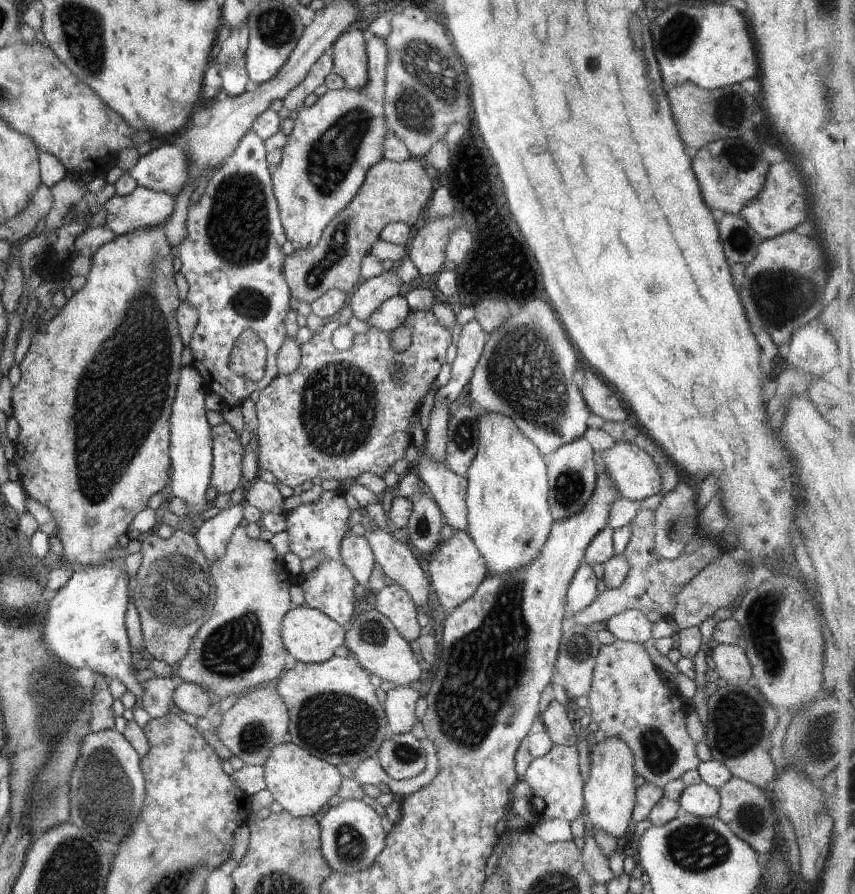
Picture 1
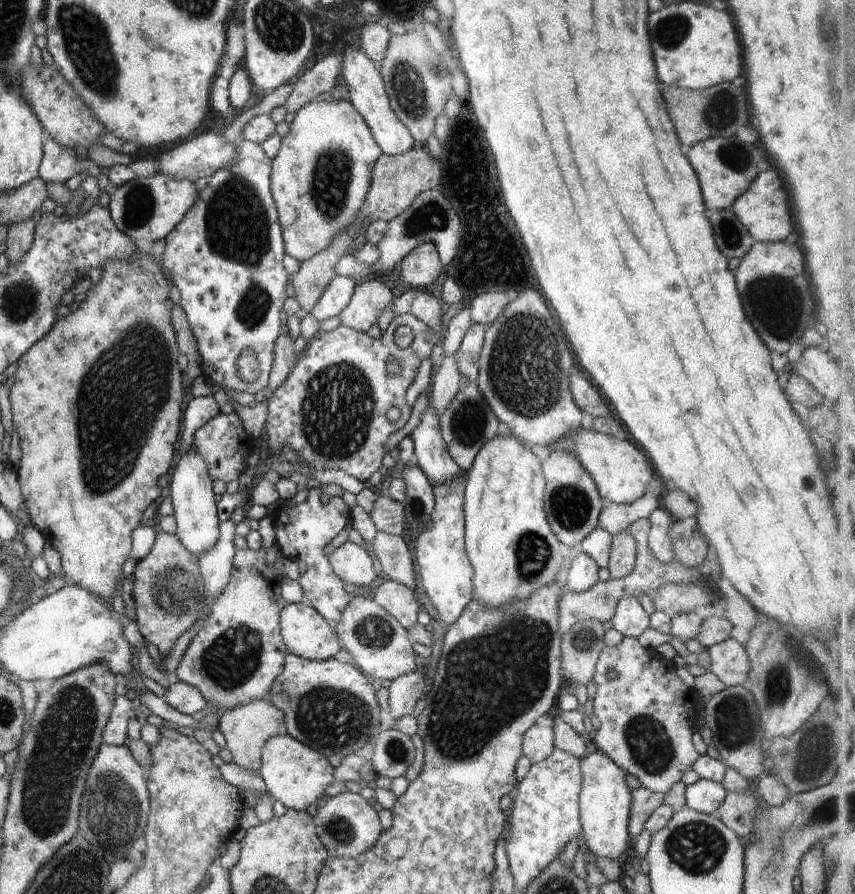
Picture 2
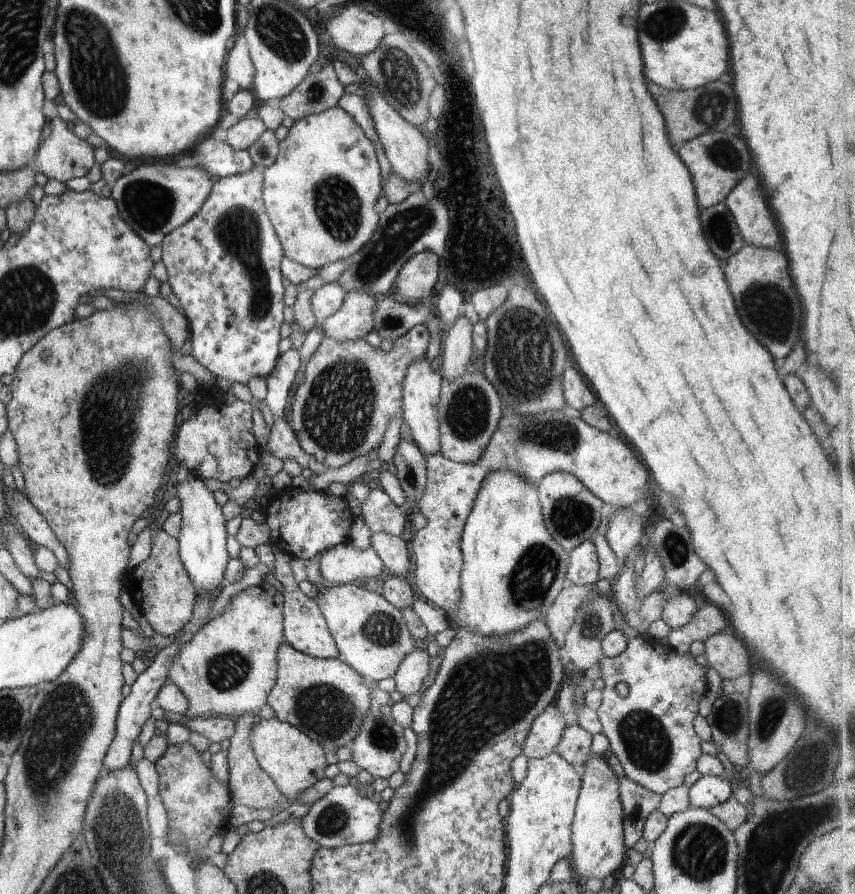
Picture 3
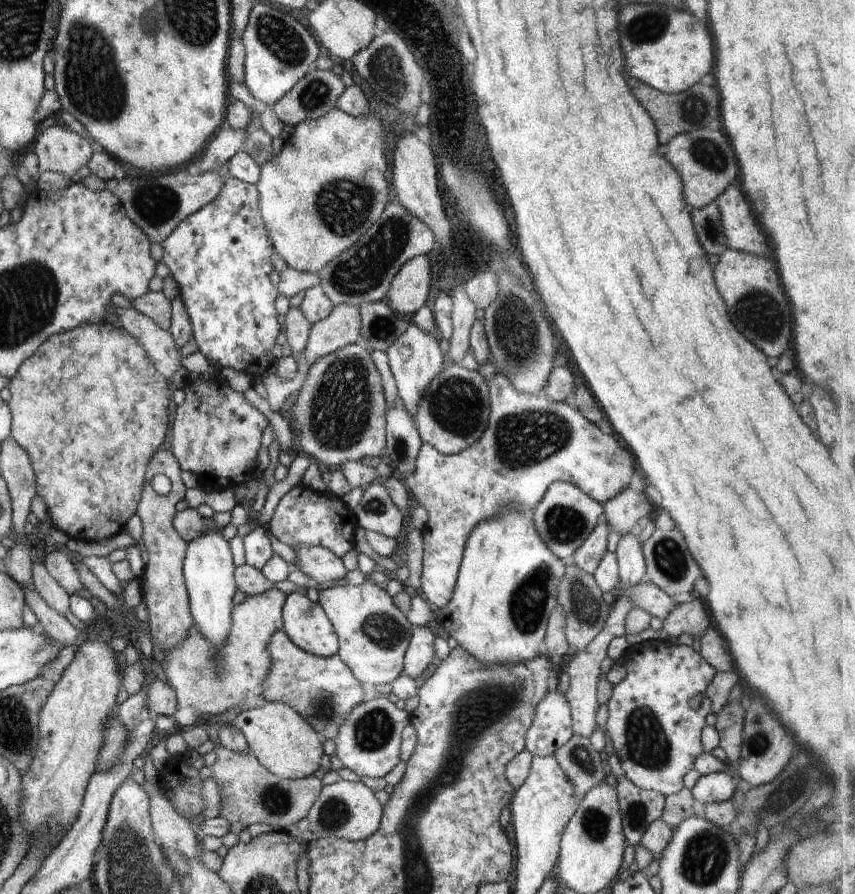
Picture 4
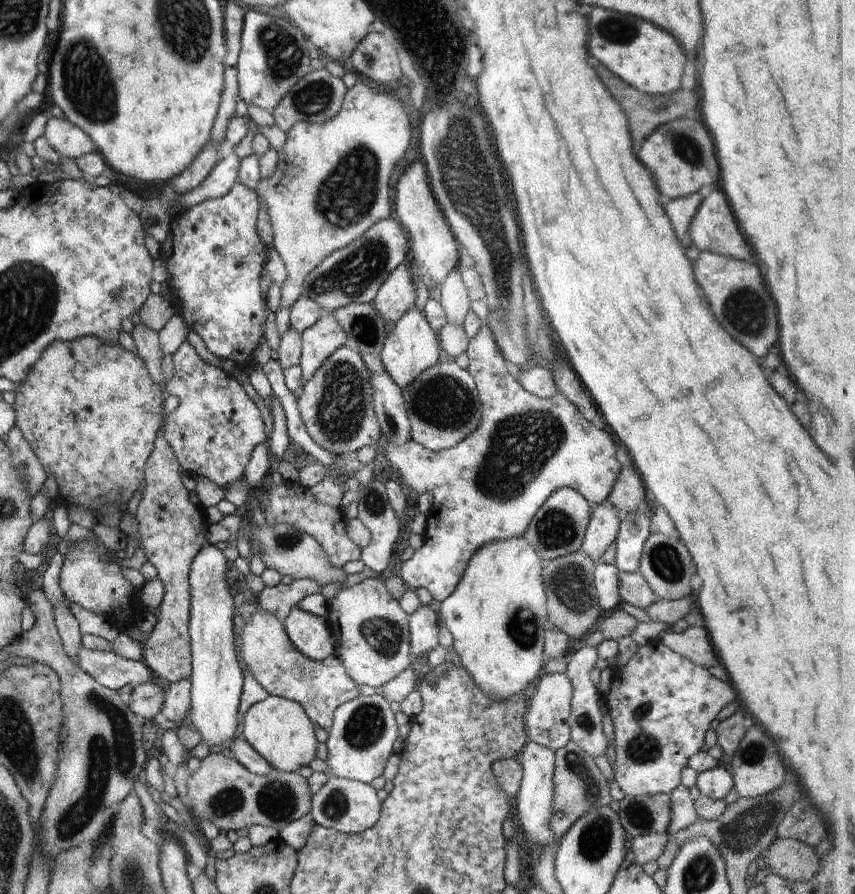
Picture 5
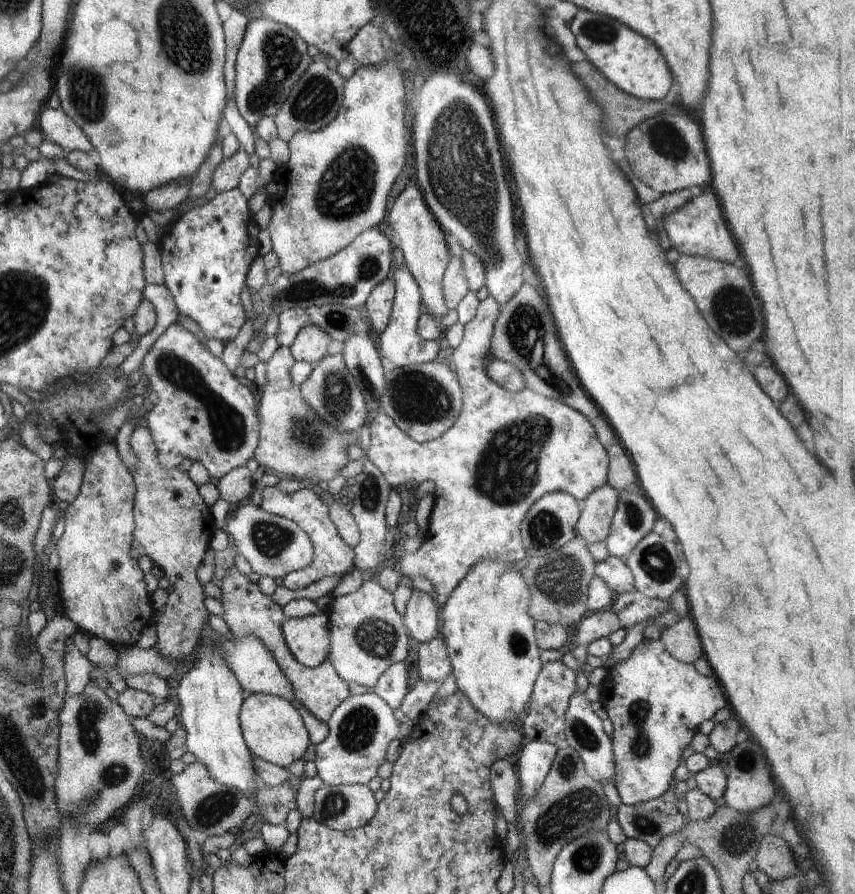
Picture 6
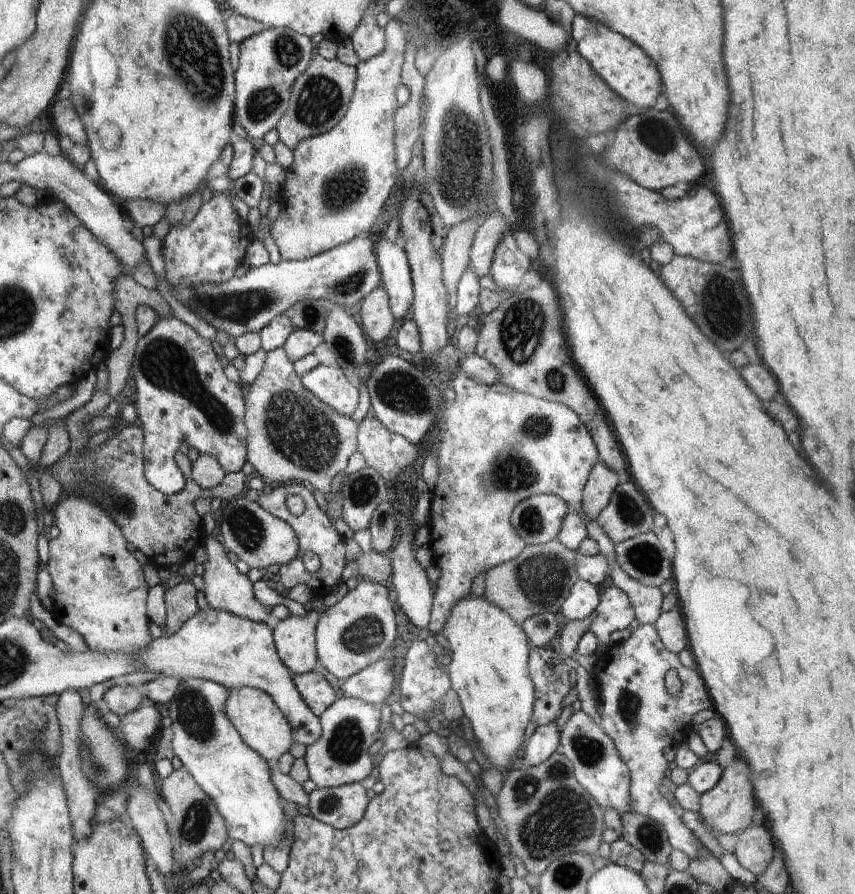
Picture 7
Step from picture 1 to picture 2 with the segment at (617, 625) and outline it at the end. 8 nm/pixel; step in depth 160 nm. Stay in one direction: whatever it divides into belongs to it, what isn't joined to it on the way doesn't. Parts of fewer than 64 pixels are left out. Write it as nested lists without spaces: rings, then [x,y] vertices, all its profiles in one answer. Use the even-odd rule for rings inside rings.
[[[623,598],[618,601],[615,615],[612,617],[612,626],[623,637],[637,639],[648,630],[649,615],[637,598]]]

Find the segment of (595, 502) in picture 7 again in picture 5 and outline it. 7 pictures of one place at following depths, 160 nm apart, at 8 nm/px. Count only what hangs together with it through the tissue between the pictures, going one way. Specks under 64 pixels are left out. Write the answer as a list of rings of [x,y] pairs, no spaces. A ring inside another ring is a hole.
[[[608,501],[593,506],[581,549],[595,562],[600,561],[602,554],[617,539],[621,521],[622,516],[617,508],[608,504]]]

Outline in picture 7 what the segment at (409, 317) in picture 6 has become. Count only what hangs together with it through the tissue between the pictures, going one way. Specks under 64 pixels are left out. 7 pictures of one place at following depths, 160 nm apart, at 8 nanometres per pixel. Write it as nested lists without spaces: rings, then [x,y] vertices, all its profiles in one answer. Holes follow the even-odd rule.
[[[386,234],[376,239],[374,252],[381,276],[381,286],[389,297],[390,309],[396,321],[410,315],[410,306],[414,299],[411,269],[404,248]]]

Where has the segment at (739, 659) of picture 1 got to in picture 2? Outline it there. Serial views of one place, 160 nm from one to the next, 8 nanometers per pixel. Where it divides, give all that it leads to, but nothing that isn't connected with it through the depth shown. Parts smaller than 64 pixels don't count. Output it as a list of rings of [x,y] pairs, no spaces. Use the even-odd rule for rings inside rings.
[[[730,638],[724,642],[712,645],[708,652],[712,661],[711,672],[726,687],[737,687],[746,682],[751,666],[744,646],[738,641]]]

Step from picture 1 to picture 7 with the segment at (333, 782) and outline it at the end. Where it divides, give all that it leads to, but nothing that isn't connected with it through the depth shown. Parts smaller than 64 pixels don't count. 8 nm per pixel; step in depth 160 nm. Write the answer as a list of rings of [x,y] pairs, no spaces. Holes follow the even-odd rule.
[[[251,687],[228,689],[226,716],[236,728],[242,741],[252,750],[256,750],[266,760],[266,763],[270,760],[279,760],[292,748],[294,738],[292,738],[292,728],[288,720],[274,704],[274,700],[262,690]]]

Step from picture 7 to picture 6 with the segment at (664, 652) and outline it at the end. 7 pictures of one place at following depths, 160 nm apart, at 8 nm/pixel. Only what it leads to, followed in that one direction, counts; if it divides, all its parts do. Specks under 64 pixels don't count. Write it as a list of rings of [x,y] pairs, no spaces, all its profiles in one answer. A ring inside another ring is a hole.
[[[644,638],[627,660],[607,671],[601,686],[601,702],[614,727],[612,741],[615,762],[613,783],[621,802],[635,805],[662,796],[671,787],[675,770],[682,763],[682,752],[690,746],[704,720],[712,720],[718,710],[728,706],[727,698],[716,678],[700,674],[692,663],[676,660],[660,639]]]

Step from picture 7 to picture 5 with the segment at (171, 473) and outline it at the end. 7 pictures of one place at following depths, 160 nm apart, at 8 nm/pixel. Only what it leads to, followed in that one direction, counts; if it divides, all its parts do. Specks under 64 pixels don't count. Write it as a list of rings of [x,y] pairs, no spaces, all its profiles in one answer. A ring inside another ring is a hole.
[[[185,340],[178,350],[172,354],[176,373],[172,379],[166,380],[163,390],[176,396],[180,404],[172,413],[164,416],[164,438],[174,451],[175,458],[179,462],[182,471],[193,476],[203,476],[221,486],[227,488],[236,480],[244,478],[245,468],[250,460],[252,451],[258,444],[266,442],[264,433],[264,421],[262,414],[254,404],[254,401],[246,395],[244,387],[230,373],[223,369],[206,363],[190,342]]]

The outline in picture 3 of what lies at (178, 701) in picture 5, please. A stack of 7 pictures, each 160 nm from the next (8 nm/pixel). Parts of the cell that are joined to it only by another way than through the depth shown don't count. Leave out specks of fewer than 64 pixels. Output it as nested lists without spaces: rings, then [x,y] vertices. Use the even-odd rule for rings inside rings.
[[[4,485],[4,504],[8,506],[8,510],[16,518],[16,522],[22,526],[23,536],[38,544],[39,547],[45,547],[50,552],[54,552],[60,567],[68,571],[70,556],[68,556],[66,548],[60,544],[60,540],[56,538],[56,534],[52,532],[48,522],[42,518],[42,514],[22,496],[21,492]],[[264,580],[262,585],[249,587],[247,590],[244,590],[244,592],[232,596],[232,599],[228,602],[228,606],[226,606],[226,610],[224,610],[222,614],[218,614],[213,620],[210,620],[205,626],[202,626],[202,628],[192,636],[192,640],[188,640],[188,644],[184,644],[184,646],[176,652],[176,656],[172,656],[173,663],[169,677],[186,697],[187,703],[189,704],[189,712],[192,716],[201,717],[203,714],[213,714],[214,712],[218,714],[218,717],[238,718],[244,713],[254,713],[258,716],[260,709],[267,703],[267,696],[277,679],[278,665],[276,652],[278,652],[280,644],[285,642],[283,634],[283,604],[283,593],[275,590],[267,581]]]

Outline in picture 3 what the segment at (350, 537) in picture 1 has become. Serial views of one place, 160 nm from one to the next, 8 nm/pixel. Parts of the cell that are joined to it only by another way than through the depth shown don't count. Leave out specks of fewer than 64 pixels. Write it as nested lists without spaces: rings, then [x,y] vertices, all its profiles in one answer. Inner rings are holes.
[[[349,542],[339,544],[334,548],[329,548],[327,551],[322,552],[318,560],[321,578],[324,581],[338,582],[338,584],[347,584],[352,580],[360,580],[368,583],[371,580],[378,580],[380,574],[384,570],[384,562],[380,560],[380,556],[373,550],[358,550],[354,548]]]

